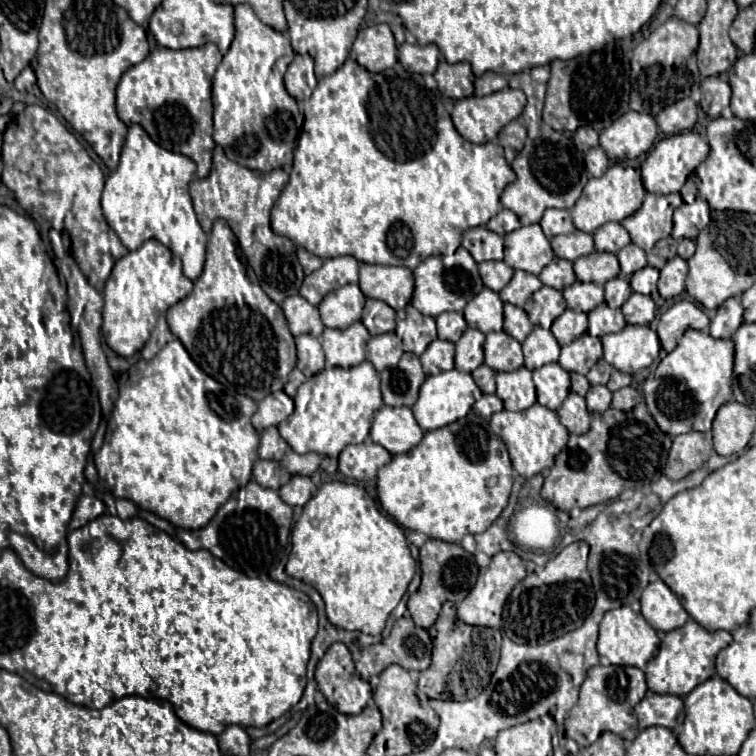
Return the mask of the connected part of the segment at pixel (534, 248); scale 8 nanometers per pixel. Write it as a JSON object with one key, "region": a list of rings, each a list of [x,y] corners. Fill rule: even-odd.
{"region":[[[540,224],[520,226],[504,236],[504,262],[514,270],[540,274],[540,270],[552,260],[554,252]]]}

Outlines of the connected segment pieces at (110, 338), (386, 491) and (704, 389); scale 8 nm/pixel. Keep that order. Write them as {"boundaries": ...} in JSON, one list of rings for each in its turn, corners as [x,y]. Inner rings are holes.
{"boundaries":[[[[148,240],[138,250],[116,262],[104,286],[102,334],[106,344],[120,356],[132,356],[150,338],[158,316],[192,292],[192,282],[182,272],[182,262],[162,242]]],[[[470,412],[466,418],[456,420],[456,422],[452,422],[450,426],[432,430],[432,432],[426,432],[424,438],[422,438],[422,442],[420,442],[416,448],[412,448],[412,450],[406,452],[406,454],[396,454],[396,456],[392,458],[390,464],[382,466],[377,473],[377,500],[382,504],[382,508],[388,512],[388,516],[392,516],[400,526],[404,526],[404,528],[408,528],[408,530],[422,532],[422,534],[426,534],[426,536],[430,536],[430,538],[436,538],[436,540],[444,540],[444,542],[460,542],[466,534],[478,534],[478,532],[484,532],[484,530],[500,516],[500,512],[502,512],[502,510],[506,508],[506,504],[508,504],[508,496],[511,494],[514,474],[515,471],[512,462],[510,462],[510,456],[508,456],[508,450],[506,450],[504,442],[492,432],[488,420],[484,420],[484,418],[476,416],[474,412]]],[[[686,330],[678,346],[662,358],[642,386],[646,406],[660,430],[672,438],[692,430],[710,432],[718,408],[734,400],[733,365],[734,342],[731,338],[712,338],[702,330]]]]}

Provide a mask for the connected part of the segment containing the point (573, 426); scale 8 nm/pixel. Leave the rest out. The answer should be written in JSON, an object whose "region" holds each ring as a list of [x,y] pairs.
{"region":[[[570,392],[560,410],[556,410],[560,422],[568,428],[570,434],[584,434],[590,428],[590,414],[586,410],[586,400],[576,392]]]}

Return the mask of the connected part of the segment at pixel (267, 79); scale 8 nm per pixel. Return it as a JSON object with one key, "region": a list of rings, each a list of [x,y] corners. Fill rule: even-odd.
{"region":[[[248,4],[236,6],[236,38],[212,78],[212,102],[214,142],[240,166],[270,172],[282,168],[296,148],[304,116],[284,88],[284,72],[292,58],[294,52],[286,34],[264,24]]]}

